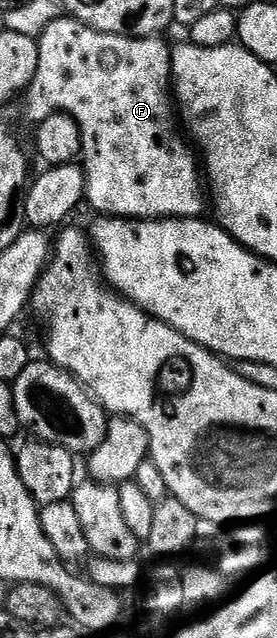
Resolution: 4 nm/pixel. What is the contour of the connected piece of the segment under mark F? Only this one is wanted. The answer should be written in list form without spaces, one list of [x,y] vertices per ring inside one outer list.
[[[62,16],[56,18],[37,39],[39,48],[39,64],[35,76],[29,81],[29,86],[23,92],[25,98],[25,114],[33,124],[47,120],[52,114],[73,114],[81,129],[81,158],[85,172],[85,197],[88,205],[97,209],[96,213],[111,218],[196,218],[201,211],[201,186],[203,190],[203,174],[199,169],[199,158],[191,149],[190,143],[181,139],[177,131],[178,119],[175,117],[175,98],[171,93],[171,79],[173,76],[173,55],[171,46],[165,43],[164,37],[156,38],[128,38],[118,34],[99,32],[75,18]]]

